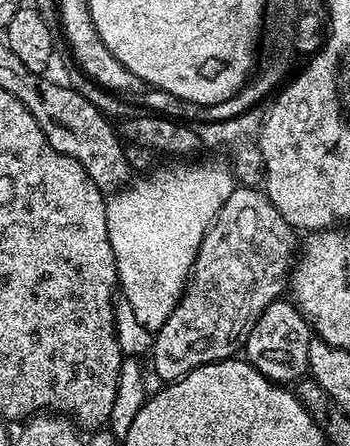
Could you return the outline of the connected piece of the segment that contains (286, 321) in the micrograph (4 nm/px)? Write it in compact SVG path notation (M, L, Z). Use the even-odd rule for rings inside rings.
M281 298L270 302L270 306L262 310L262 314L250 330L242 352L248 363L255 366L265 378L288 386L309 375L308 351L313 338L314 333L308 319L301 314L291 299Z

